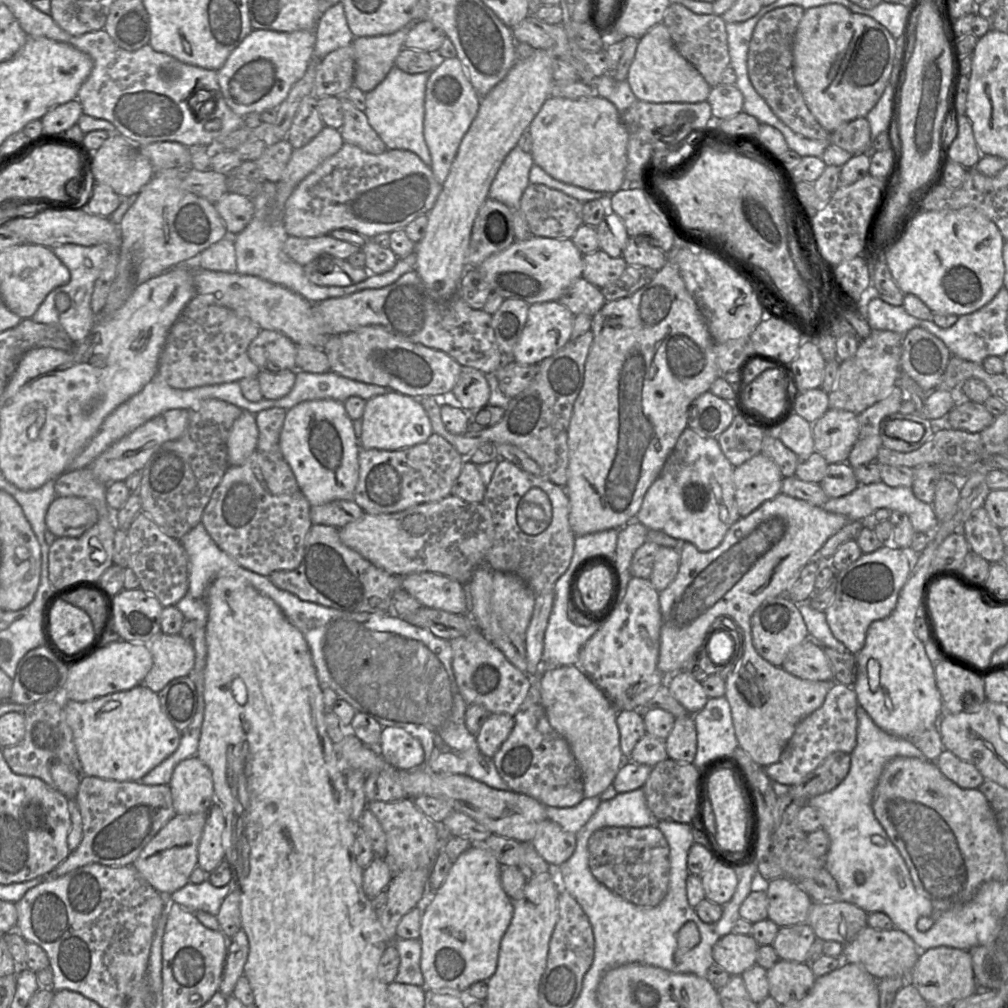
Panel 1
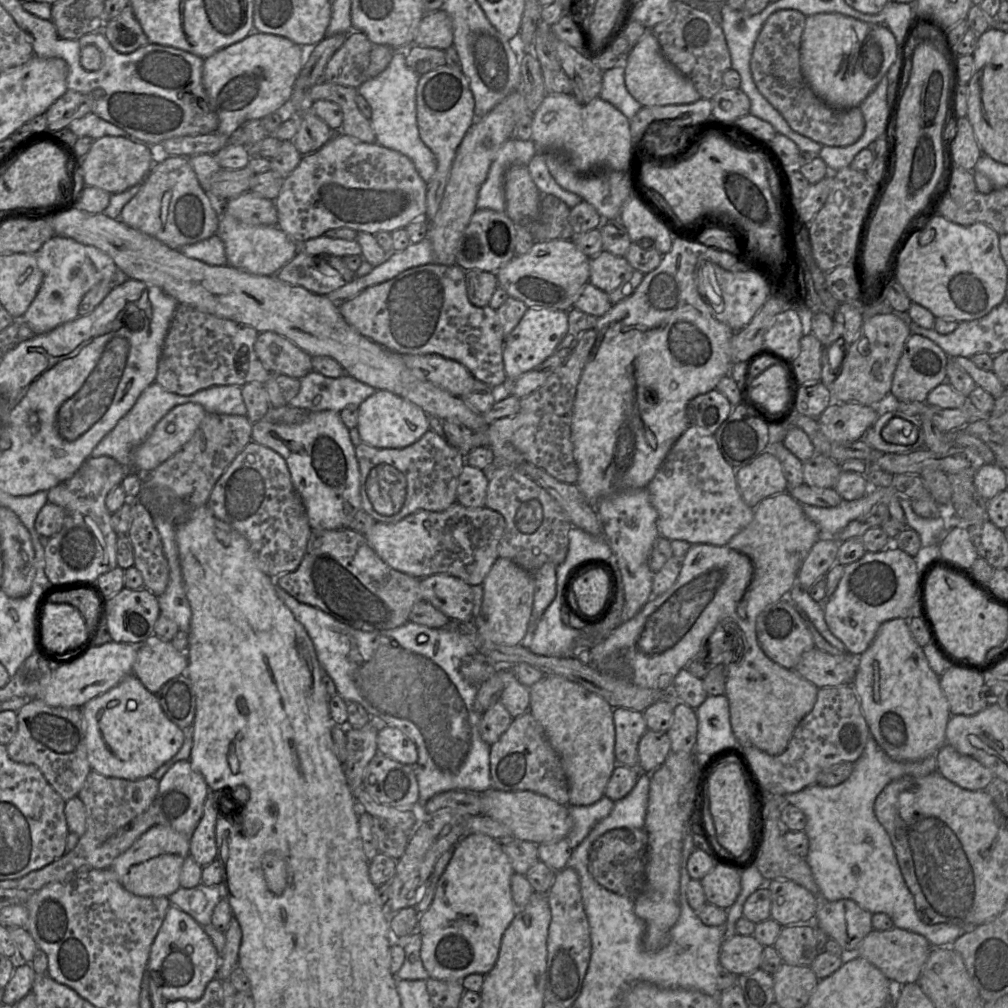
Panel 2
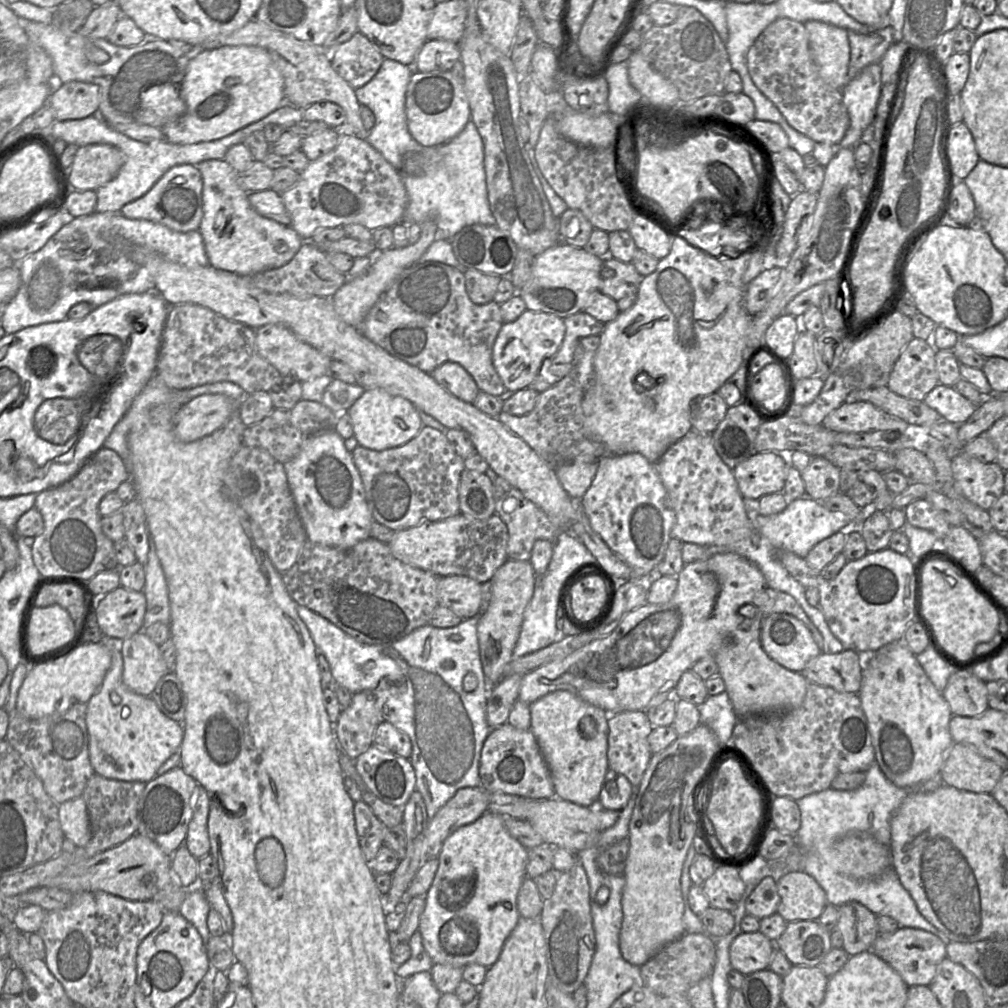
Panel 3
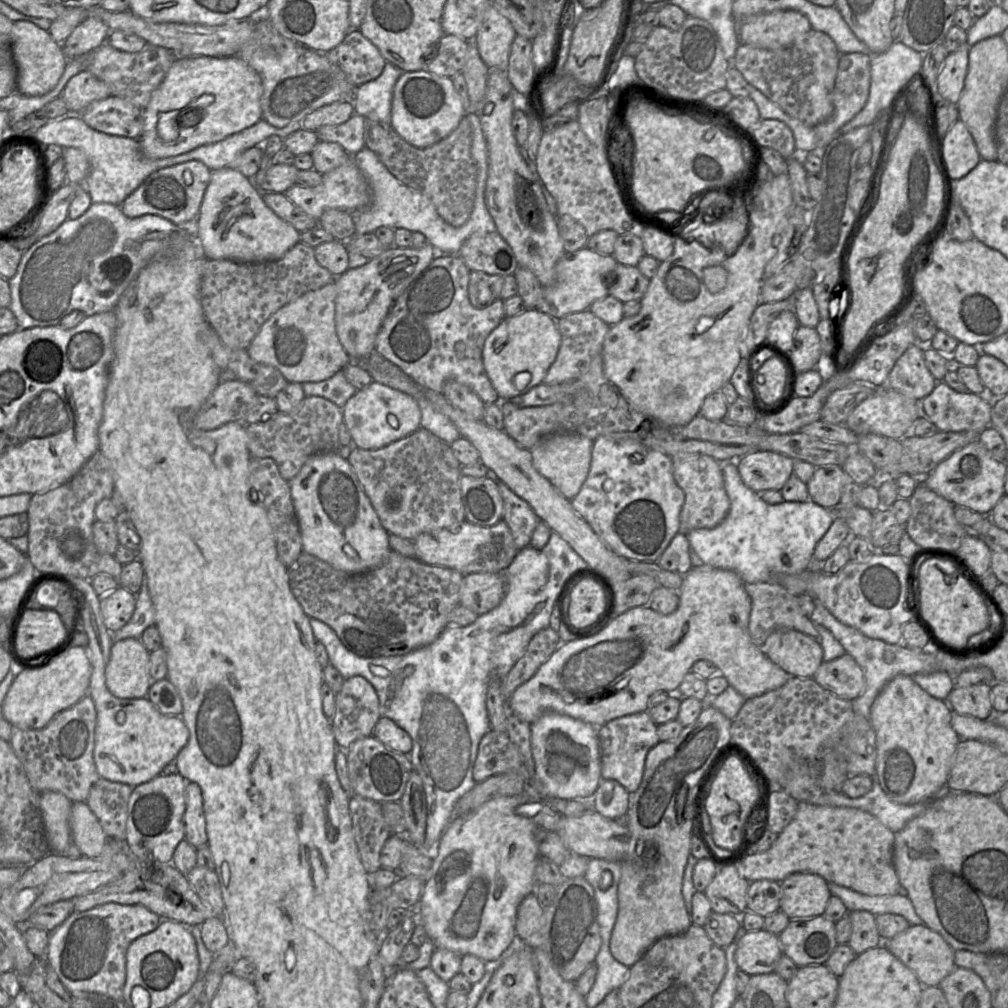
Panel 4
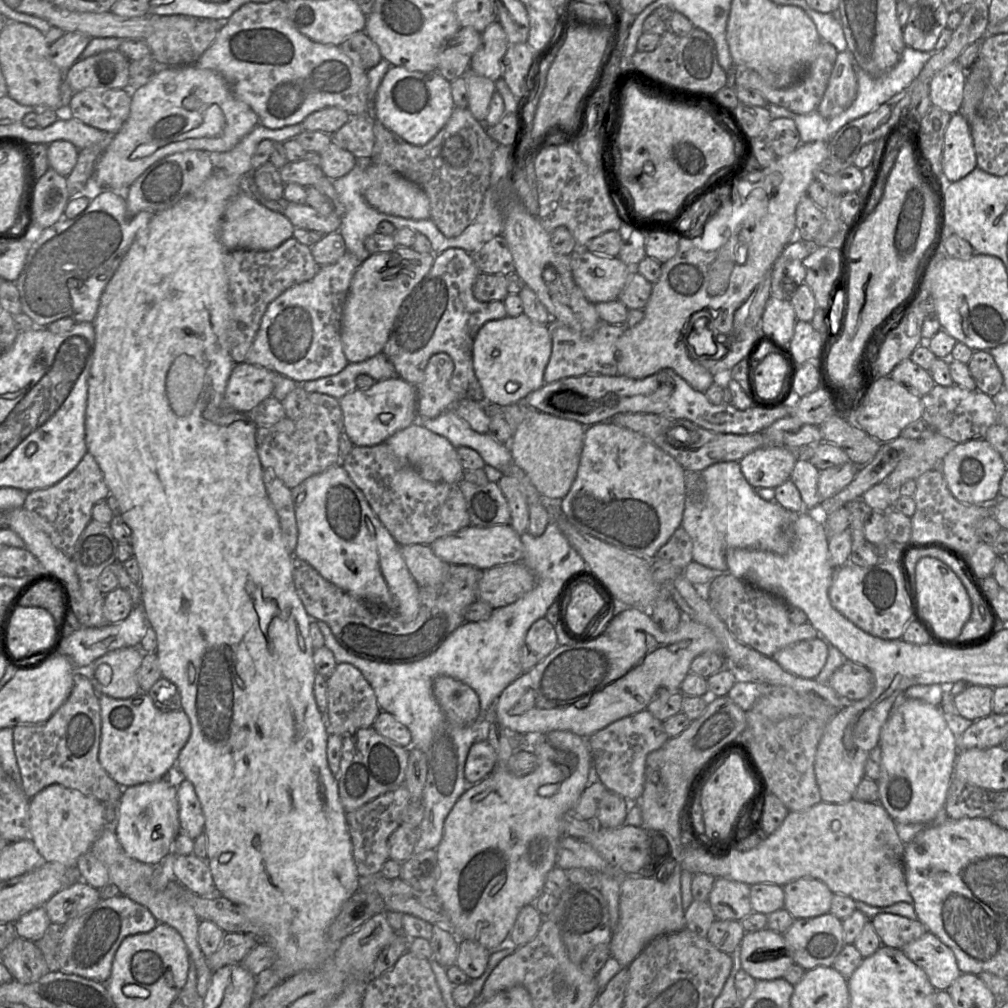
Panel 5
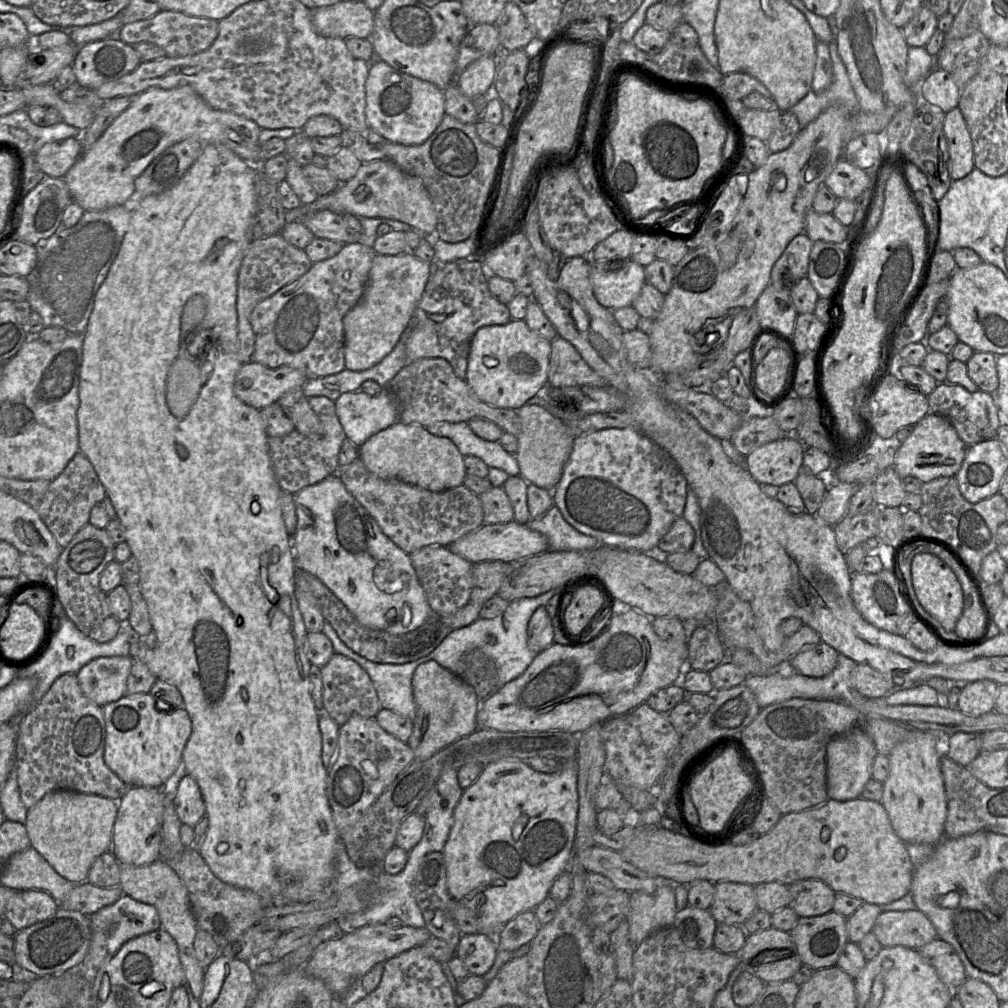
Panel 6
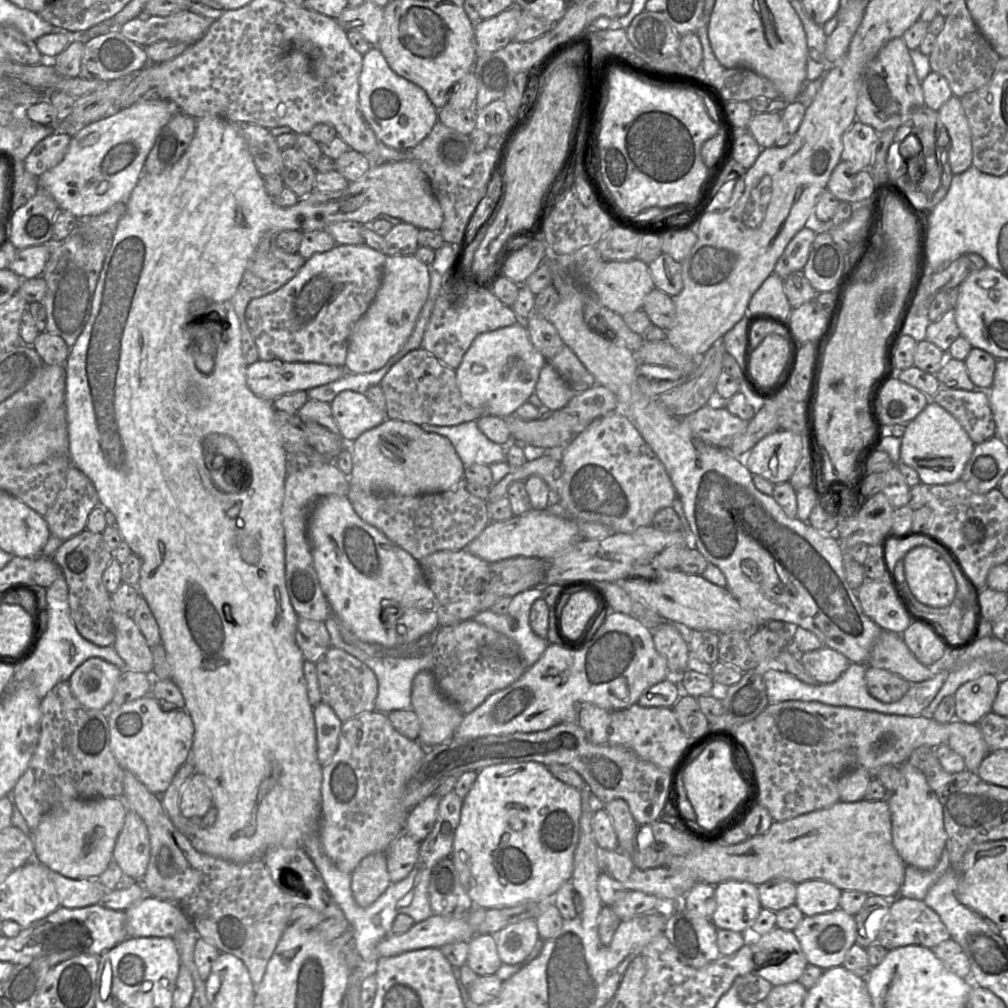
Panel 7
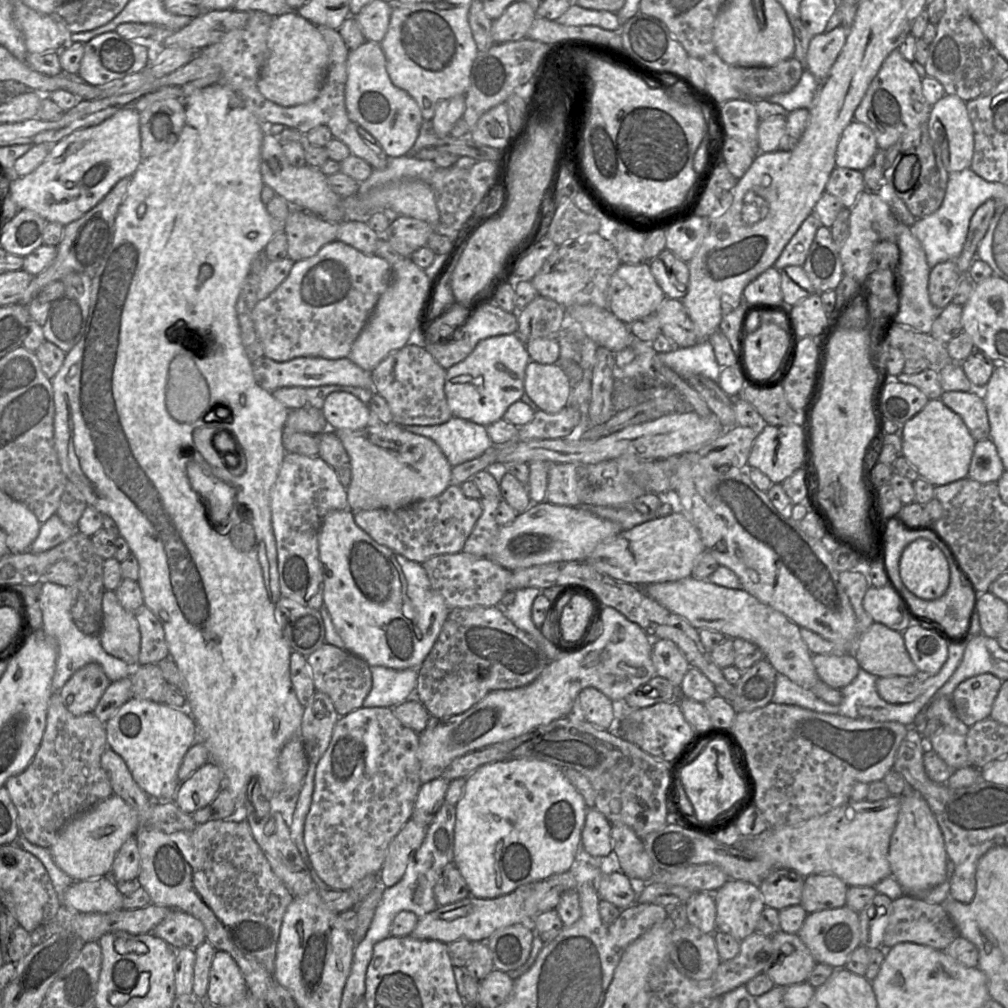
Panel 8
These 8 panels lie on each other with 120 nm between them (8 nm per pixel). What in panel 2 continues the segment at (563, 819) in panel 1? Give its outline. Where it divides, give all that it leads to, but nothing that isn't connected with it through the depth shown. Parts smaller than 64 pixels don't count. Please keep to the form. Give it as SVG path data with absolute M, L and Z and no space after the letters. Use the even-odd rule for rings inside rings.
M605 795L596 803L588 806L568 805L571 830L566 837L574 849L602 819L612 811L614 801Z

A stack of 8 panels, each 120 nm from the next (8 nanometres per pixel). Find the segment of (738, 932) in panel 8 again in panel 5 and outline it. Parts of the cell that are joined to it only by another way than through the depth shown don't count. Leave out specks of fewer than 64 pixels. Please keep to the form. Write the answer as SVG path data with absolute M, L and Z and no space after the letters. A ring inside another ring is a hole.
M716 878L708 900L718 920L741 921L752 912L750 886L730 878Z

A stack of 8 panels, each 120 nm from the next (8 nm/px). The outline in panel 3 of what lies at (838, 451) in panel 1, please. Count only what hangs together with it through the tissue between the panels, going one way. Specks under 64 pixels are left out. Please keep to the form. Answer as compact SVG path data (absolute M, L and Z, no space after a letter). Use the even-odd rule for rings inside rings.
M844 402L827 415L822 425L834 432L863 433L878 431L878 425L892 416L870 402Z

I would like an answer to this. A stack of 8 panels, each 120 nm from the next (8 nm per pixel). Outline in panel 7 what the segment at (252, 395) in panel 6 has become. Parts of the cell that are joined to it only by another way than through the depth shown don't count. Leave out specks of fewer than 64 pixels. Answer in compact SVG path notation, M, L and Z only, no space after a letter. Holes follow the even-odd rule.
M258 360L247 368L246 381L249 389L258 397L273 401L279 396L297 391L308 391L312 388L334 382L346 373L345 367L319 363L271 362Z

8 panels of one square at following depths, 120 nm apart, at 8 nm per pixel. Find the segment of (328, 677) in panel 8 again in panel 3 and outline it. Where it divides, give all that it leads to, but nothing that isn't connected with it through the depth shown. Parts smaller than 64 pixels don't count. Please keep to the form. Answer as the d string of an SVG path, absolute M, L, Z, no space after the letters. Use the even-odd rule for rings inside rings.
M371 691L353 695L351 705L342 710L334 724L337 744L353 761L374 743L374 733L383 721Z

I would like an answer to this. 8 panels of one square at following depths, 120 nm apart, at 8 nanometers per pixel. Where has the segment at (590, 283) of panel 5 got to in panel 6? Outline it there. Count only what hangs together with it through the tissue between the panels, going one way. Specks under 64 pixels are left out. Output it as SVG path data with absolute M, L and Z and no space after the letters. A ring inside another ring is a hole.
M631 258L590 261L590 280L598 302L616 310L632 306L646 283L645 267Z

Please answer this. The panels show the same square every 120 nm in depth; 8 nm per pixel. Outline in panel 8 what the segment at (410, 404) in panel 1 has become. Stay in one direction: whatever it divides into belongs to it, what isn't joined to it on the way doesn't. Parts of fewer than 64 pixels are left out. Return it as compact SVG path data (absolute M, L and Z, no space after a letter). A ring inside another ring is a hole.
M344 391L330 393L325 398L321 411L329 428L333 430L359 430L374 419L367 404Z

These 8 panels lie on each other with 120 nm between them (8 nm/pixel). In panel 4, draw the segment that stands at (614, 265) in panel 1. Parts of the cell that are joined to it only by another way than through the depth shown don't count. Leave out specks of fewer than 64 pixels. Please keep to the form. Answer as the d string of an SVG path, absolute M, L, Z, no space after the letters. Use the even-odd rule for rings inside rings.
M617 263L615 272L616 282L609 285L609 295L622 303L640 301L648 289L650 280L638 270L637 266Z

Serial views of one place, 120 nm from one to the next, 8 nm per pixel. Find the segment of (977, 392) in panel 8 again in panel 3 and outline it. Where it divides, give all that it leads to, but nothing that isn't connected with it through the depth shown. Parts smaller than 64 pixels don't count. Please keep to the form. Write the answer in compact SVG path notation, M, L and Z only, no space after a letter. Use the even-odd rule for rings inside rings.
M940 383L925 396L923 402L937 411L944 420L954 424L966 422L978 406L958 393L954 387Z

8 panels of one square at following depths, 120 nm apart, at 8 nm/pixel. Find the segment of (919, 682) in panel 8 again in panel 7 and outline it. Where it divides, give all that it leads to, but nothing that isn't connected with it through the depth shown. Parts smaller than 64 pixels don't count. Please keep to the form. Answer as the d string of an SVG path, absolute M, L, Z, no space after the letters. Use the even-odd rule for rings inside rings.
M867 667L865 679L869 693L883 703L899 701L911 685L898 674L873 667Z

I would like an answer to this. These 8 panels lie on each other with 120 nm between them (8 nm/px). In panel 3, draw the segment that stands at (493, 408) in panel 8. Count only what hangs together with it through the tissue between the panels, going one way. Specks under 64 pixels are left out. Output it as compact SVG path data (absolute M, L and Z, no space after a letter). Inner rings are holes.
M526 309L516 320L503 323L492 349L493 366L508 393L527 388L542 364L561 346L565 324L561 317Z

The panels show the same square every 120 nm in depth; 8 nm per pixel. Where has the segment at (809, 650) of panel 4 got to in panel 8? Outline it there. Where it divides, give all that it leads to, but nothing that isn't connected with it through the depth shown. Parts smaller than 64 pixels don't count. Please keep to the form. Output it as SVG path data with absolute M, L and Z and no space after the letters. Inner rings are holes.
M814 654L812 662L819 679L834 689L849 685L861 668L853 654Z

